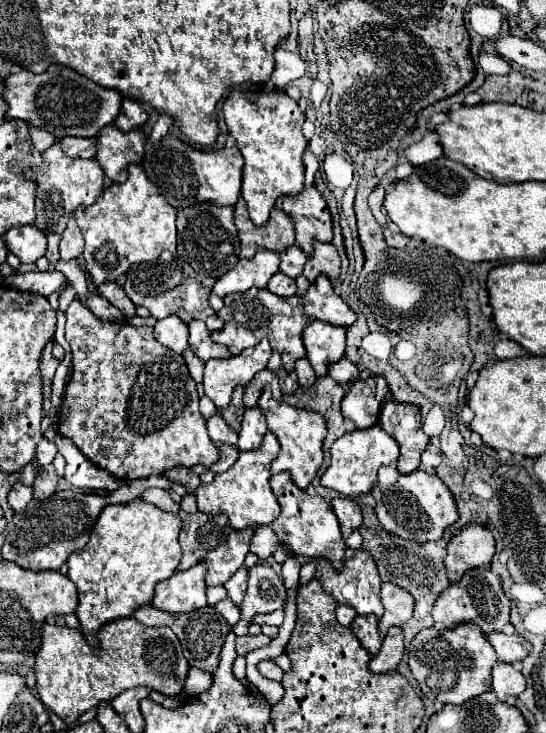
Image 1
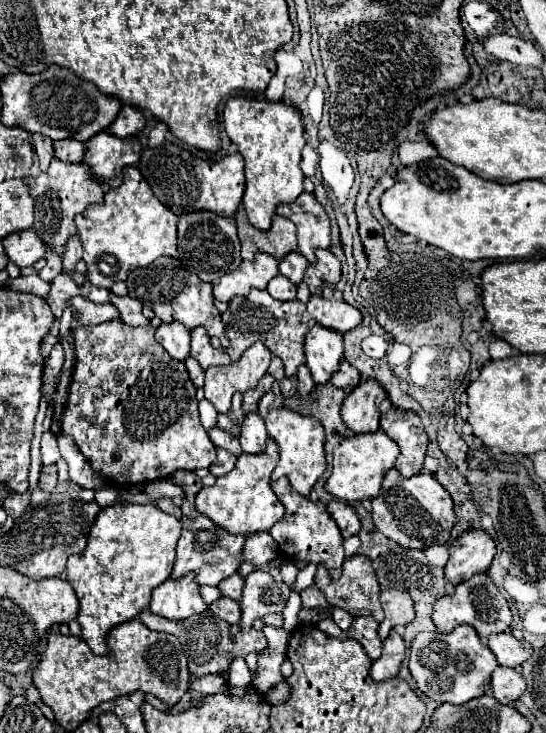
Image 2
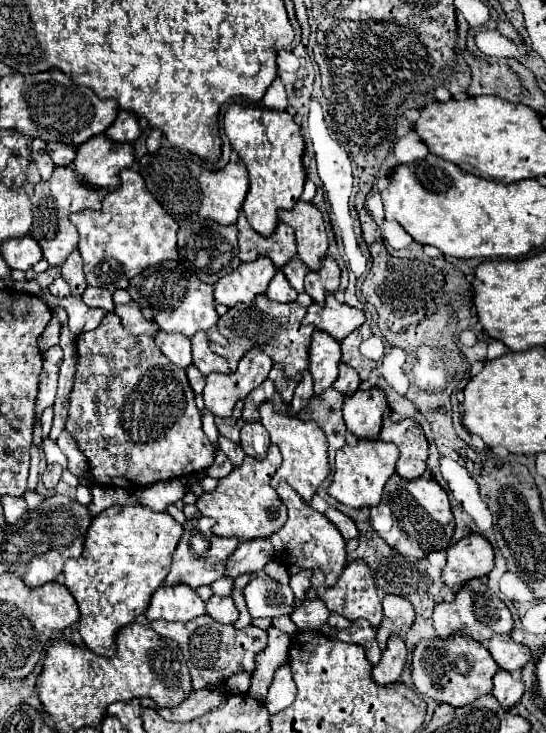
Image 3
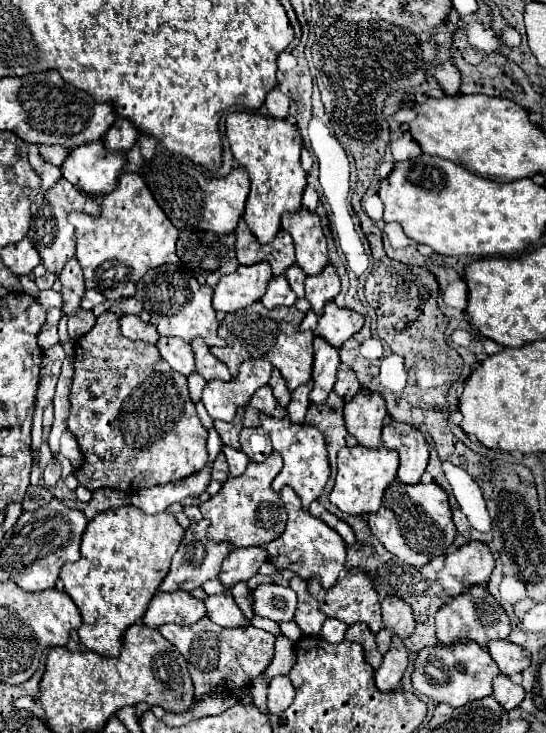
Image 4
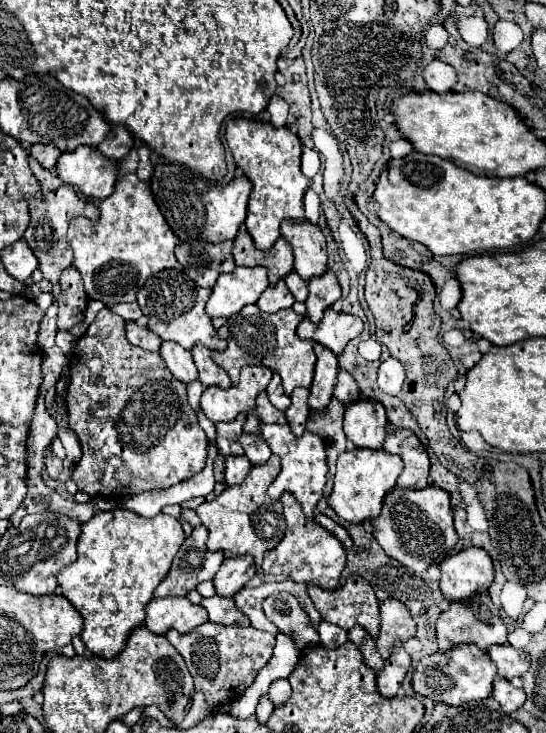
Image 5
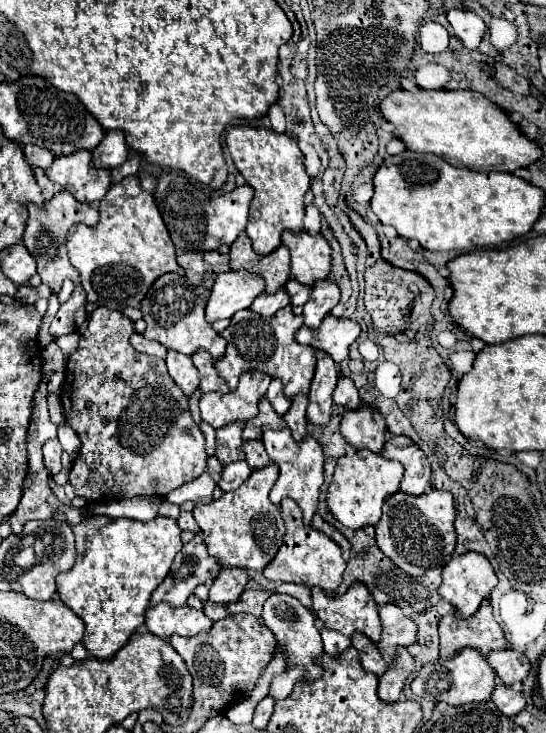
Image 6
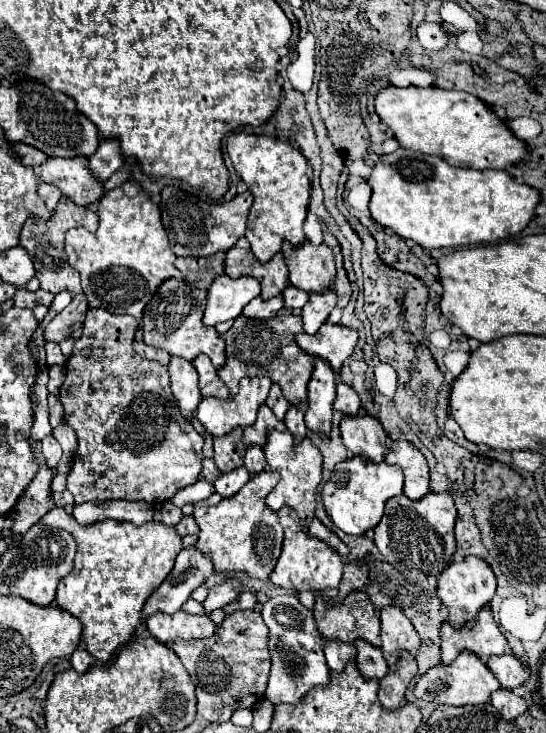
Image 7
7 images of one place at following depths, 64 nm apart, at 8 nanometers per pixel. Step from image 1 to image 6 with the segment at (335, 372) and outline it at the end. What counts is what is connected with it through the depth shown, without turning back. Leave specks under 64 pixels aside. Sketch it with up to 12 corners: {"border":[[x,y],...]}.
{"border":[[340,376],[334,404],[348,410],[360,406],[358,388],[348,376]]}

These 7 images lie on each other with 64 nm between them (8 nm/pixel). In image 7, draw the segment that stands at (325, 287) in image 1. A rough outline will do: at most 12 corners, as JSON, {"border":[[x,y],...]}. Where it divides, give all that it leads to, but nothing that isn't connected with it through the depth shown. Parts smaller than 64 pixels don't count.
{"border":[[330,322],[296,336],[304,352],[334,370],[352,354],[358,332]]}

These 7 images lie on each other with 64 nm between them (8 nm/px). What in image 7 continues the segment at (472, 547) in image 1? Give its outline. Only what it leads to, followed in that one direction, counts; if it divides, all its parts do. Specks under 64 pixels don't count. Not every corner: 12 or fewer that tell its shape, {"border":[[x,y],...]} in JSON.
{"border":[[478,556],[438,576],[448,622],[460,628],[496,592],[492,568]]}

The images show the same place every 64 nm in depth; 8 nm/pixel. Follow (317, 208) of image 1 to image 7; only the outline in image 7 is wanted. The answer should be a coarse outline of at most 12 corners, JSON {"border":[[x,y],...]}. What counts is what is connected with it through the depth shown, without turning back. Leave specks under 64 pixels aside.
{"border":[[310,240],[284,244],[292,286],[324,292],[332,286],[334,254]]}

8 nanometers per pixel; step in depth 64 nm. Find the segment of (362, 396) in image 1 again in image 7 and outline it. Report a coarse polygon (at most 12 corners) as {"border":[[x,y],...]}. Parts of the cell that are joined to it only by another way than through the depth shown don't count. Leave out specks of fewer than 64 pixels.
{"border":[[370,414],[344,416],[348,450],[382,462],[388,436]]}

